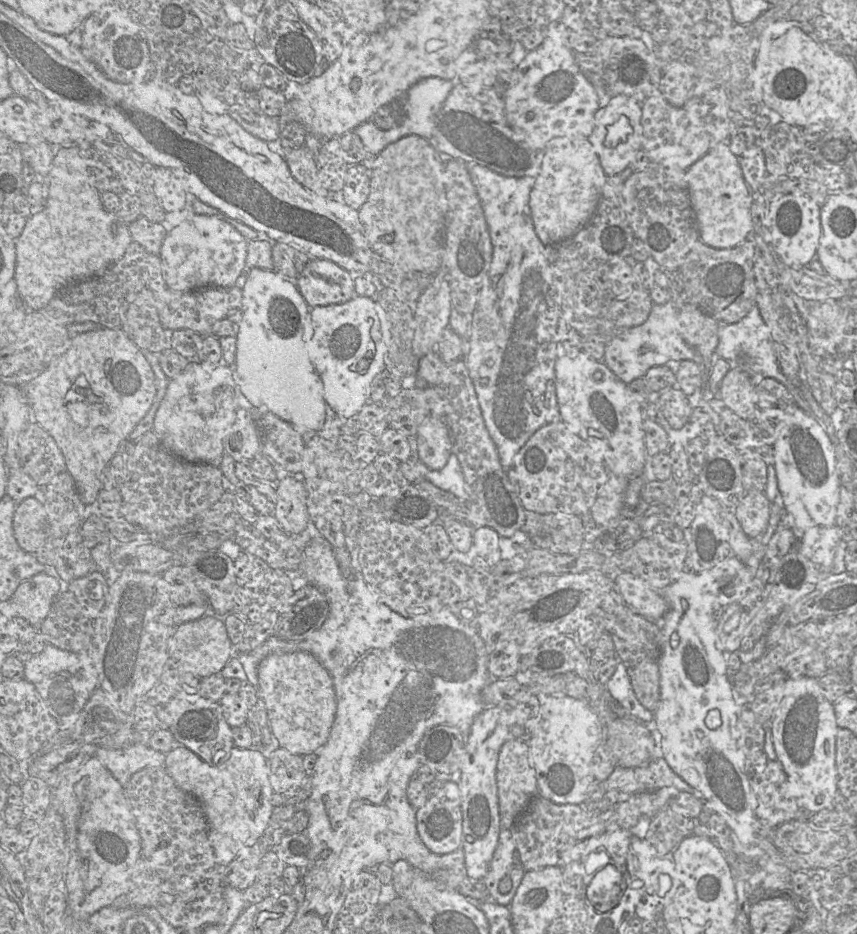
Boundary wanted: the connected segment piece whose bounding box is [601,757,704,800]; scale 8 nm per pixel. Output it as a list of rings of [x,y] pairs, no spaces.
[[[663,757],[654,758],[639,767],[630,768],[617,765],[611,775],[601,783],[606,791],[617,789],[625,794],[636,794],[668,787],[680,792],[688,792],[700,800],[704,798],[700,791],[679,777]]]

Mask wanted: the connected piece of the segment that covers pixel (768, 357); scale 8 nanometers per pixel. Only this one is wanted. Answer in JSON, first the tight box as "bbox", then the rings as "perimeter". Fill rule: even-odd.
{"bbox":[706,306,787,396],"perimeter":[[[754,306],[739,322],[720,324],[719,343],[715,350],[715,359],[710,371],[706,372],[706,383],[709,389],[718,396],[720,384],[733,365],[745,366],[746,370],[765,377],[774,378],[787,387],[787,378],[782,373],[774,353],[774,344],[769,328],[763,321],[760,312]]]}

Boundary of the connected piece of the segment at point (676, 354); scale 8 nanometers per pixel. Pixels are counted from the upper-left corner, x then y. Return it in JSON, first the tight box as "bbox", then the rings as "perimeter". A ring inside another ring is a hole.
{"bbox":[604,302,703,384],"perimeter":[[[669,302],[653,304],[643,324],[622,330],[610,339],[604,352],[604,364],[626,384],[643,377],[650,368],[666,365],[669,361],[692,360],[703,365],[700,354],[685,341],[679,331],[679,310]]]}

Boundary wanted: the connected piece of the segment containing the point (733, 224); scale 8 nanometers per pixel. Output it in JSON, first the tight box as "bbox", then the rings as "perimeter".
{"bbox":[686,143,753,249],"perimeter":[[[718,143],[686,170],[686,182],[700,240],[715,249],[729,249],[747,240],[753,231],[752,192],[744,181],[738,158],[726,143]]]}

